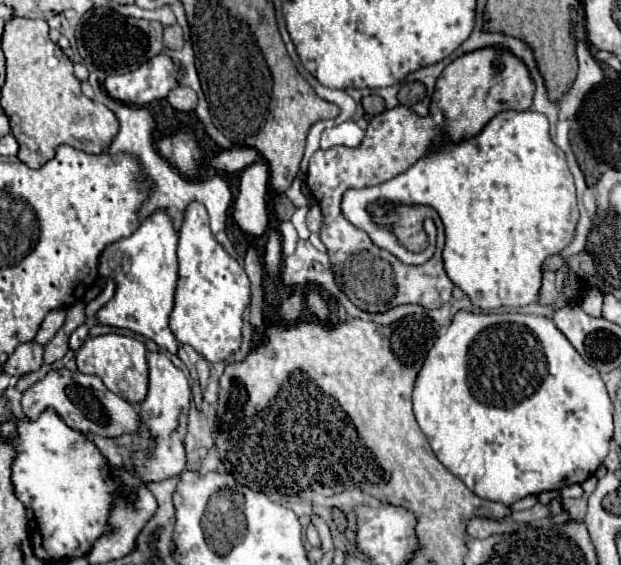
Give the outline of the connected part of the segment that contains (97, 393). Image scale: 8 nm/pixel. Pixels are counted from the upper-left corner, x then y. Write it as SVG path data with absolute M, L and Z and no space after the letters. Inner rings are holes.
M69 369L49 371L41 381L31 385L23 393L21 407L29 419L35 419L41 411L45 411L45 407L53 407L69 427L79 429L85 434L119 437L125 431L129 433L139 431L139 415L135 413L133 405L123 397L111 393L99 377L85 375L81 371L69 371Z

